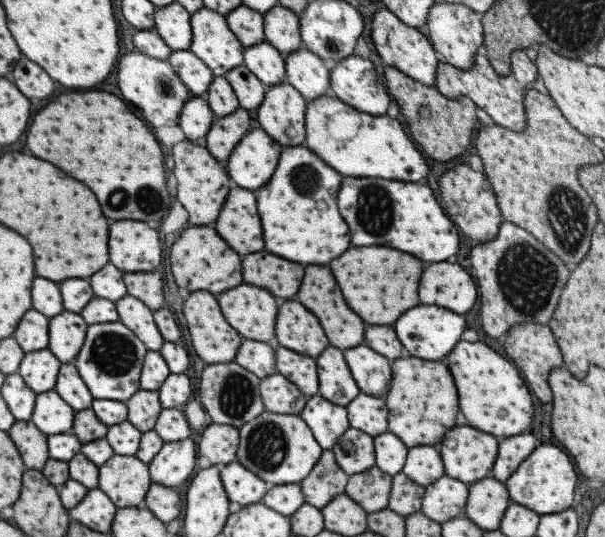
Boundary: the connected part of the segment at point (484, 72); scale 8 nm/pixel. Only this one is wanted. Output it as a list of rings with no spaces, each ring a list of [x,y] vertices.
[[[514,49],[509,53],[510,73],[500,76],[492,69],[487,57],[474,54],[474,64],[468,70],[458,69],[442,60],[436,66],[436,80],[434,87],[440,94],[448,99],[460,97],[468,98],[476,107],[480,107],[492,119],[493,123],[512,131],[524,130],[526,117],[524,117],[524,90],[530,88],[537,76],[534,63],[526,56],[524,49]]]

